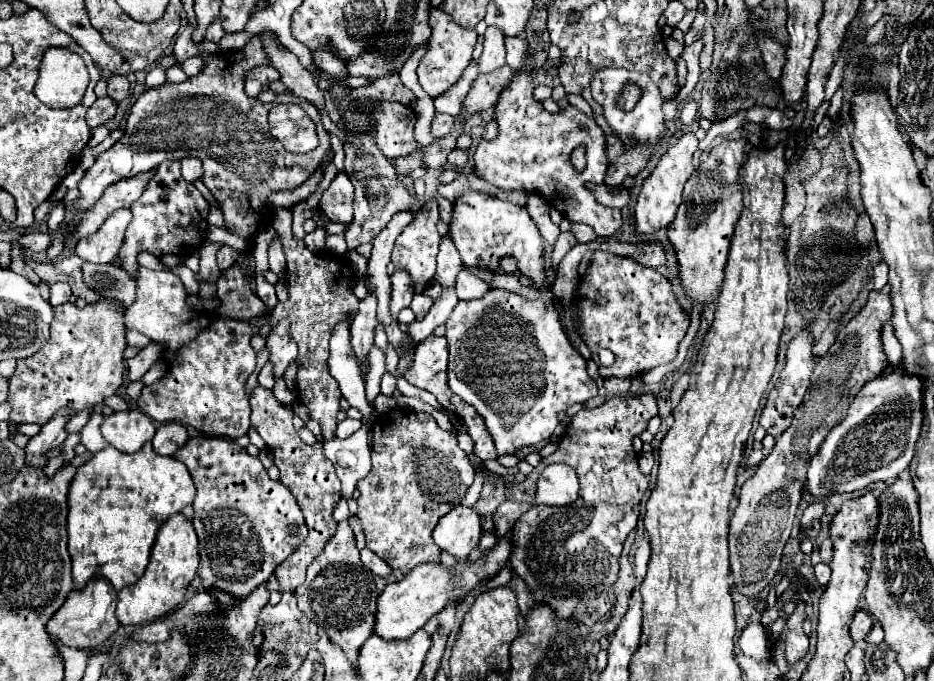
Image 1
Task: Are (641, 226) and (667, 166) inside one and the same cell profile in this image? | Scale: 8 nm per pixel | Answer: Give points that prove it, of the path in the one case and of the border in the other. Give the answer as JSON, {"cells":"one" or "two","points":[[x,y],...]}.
{"cells":"one","points":[[641,220],[653,201],[656,180]]}

